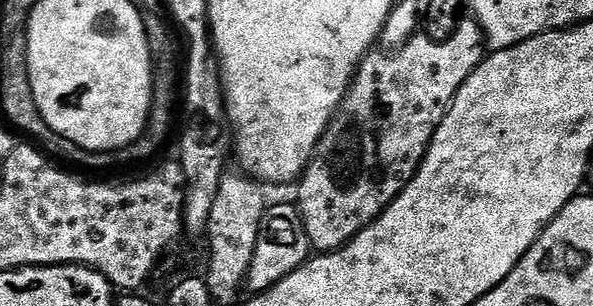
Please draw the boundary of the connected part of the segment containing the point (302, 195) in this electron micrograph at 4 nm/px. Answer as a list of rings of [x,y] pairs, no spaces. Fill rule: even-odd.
[[[462,19],[447,41],[433,41],[425,35],[416,35],[404,43],[404,47],[378,52],[371,51],[363,57],[342,105],[324,131],[296,185],[296,208],[302,216],[304,231],[308,231],[311,250],[318,255],[343,249],[402,194],[426,158],[426,148],[430,146],[440,123],[444,123],[447,111],[454,104],[454,96],[468,75],[472,75],[487,56],[488,49],[478,22]]]

